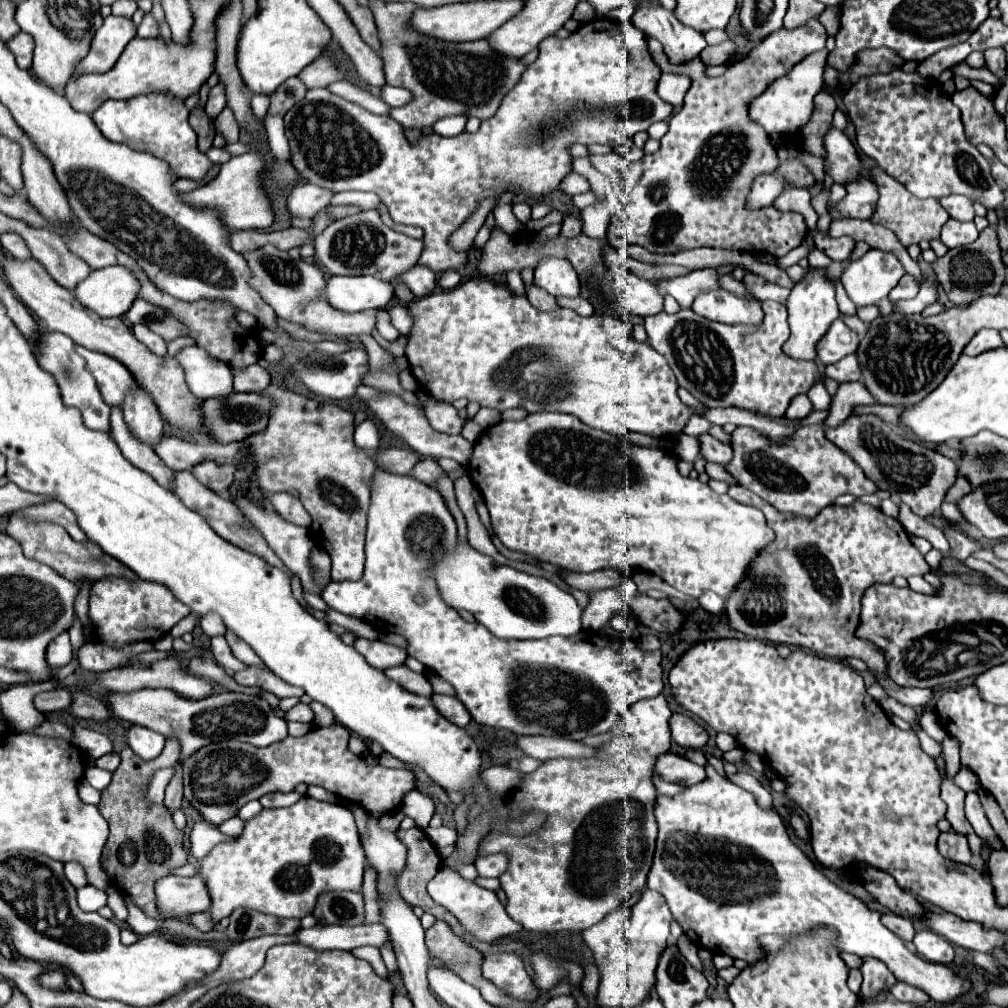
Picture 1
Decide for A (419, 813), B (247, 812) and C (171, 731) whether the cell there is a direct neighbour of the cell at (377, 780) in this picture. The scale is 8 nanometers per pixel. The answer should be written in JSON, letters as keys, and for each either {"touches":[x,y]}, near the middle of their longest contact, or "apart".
{"A":{"touches":[404,796]},"B":{"touches":[245,804]},"C":{"touches":[218,742]}}

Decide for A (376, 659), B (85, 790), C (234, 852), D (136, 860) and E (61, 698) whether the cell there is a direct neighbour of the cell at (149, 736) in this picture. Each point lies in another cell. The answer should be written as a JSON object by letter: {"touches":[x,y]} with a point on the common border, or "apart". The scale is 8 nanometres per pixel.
{"A":"apart","B":"apart","C":"apart","D":{"touches":[144,758]},"E":"apart"}

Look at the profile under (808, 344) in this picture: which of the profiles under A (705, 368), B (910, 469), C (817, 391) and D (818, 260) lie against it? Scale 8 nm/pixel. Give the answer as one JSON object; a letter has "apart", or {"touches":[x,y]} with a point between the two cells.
{"A":{"touches":[788,338]},"B":"apart","C":"apart","D":{"touches":[819,268]}}

